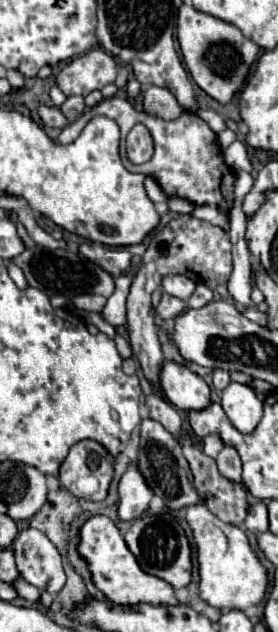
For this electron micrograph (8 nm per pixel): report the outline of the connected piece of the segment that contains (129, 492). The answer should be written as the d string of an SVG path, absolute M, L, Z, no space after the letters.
M131 461L119 481L119 519L129 521L141 517L147 511L151 497L153 491L139 471L137 461Z

